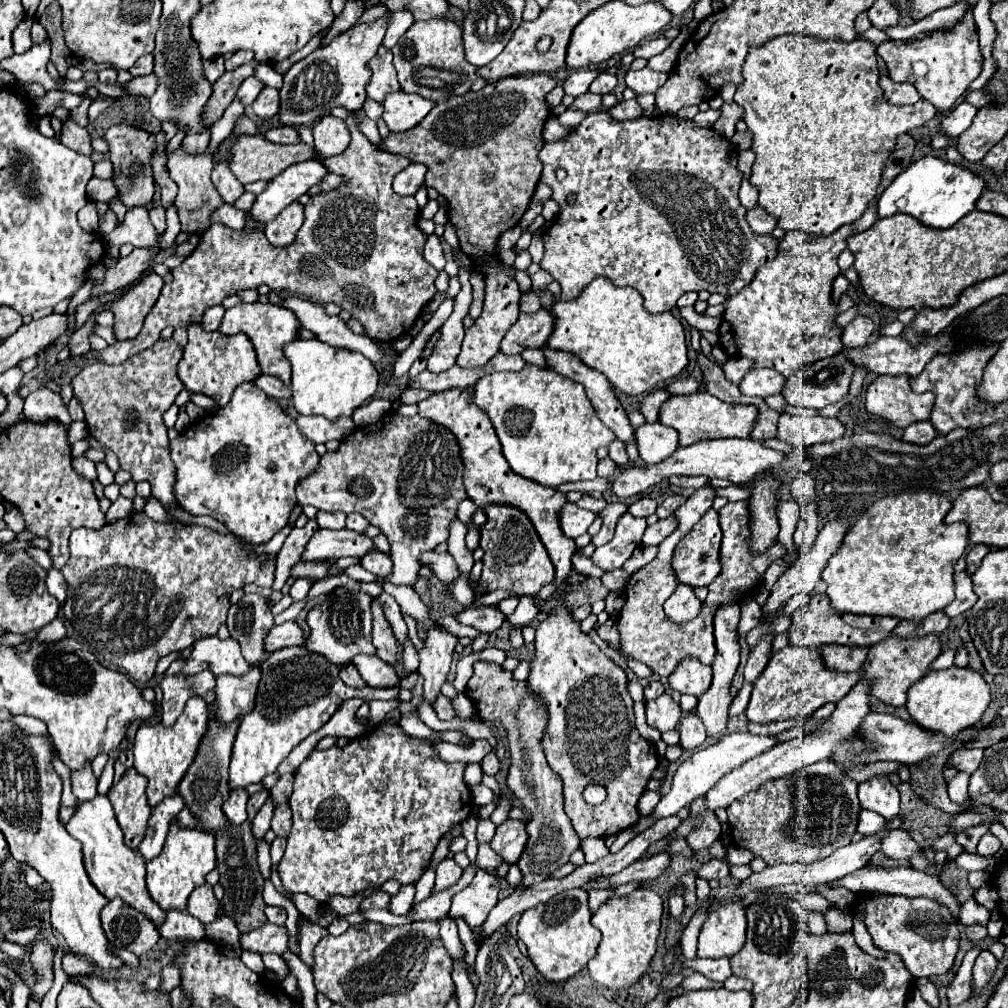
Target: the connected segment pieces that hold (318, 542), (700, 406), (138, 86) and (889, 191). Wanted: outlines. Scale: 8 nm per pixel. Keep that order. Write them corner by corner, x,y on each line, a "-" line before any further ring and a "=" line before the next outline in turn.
318,529
310,539
302,559
320,561
320,559
340,559
340,557
364,557
368,551
376,551
372,539
350,529
=
696,391
690,395
672,395
664,407
660,407
660,423
678,431
680,445
692,445
700,439
718,439
718,437
750,437
758,409
754,405
728,405
708,391
=
144,75
144,77
134,77
128,85
124,85
130,93
134,95
144,95
150,97
156,91
156,77
154,75
=
924,157
912,163
886,187
886,191
878,199
878,215
890,217
894,213
904,211
928,227
948,229
956,221
960,221
966,213
976,209
976,201
984,193
984,187
986,187
984,179
974,171
970,171
968,167
942,161
936,157

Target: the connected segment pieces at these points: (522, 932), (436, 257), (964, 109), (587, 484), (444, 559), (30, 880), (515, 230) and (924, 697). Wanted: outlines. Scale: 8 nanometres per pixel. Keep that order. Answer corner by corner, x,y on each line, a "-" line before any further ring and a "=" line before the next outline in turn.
568,889
548,903
522,913
518,923
518,937
528,947
528,957
538,973
550,983
562,983
580,973
586,963
596,955
600,931
590,923
588,893
584,889
=
428,235
422,255
424,255
424,259
426,259
428,263
432,263
436,269
444,269
446,261
444,261
444,255
442,255
442,245
440,245
440,239
438,239
436,235
=
960,103
958,107
954,107
946,117
944,117
944,121
942,121
942,131
948,135
948,137
958,137
960,133
964,133
968,127
970,127
970,123
974,121
974,117
976,117
976,113
978,113
978,107
974,107
974,105
970,105
970,103
=
597,476
593,480
562,484
558,487
558,491
562,491
562,493
570,493
571,491
582,491
588,493
594,491
603,492
610,487
611,484
608,483
607,479
=
428,551
424,555
420,555
420,565
426,565
432,569
432,573
444,583
444,585
452,585
458,577
458,565
454,563
450,553
436,553
436,551
=
22,863
22,867
24,867
24,874
27,884
33,889
38,889
45,880
27,863
=
515,226
505,231
498,239
498,247
500,250
513,248
521,235
522,229
519,226
=
950,667
944,671
928,671
918,683
908,689
906,697
906,709
918,727
952,737
962,729
972,727
982,717
990,703
990,687
976,671
968,667

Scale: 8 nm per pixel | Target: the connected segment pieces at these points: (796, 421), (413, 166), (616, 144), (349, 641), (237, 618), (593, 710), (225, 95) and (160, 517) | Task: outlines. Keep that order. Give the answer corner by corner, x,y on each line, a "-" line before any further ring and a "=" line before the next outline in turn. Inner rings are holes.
782,413
778,419
778,439
792,447
812,447
816,443
832,441
844,435
844,425
838,419
826,419
822,415
802,417
=
410,163
404,171
400,171
392,183
398,195
414,195
424,185
426,165
424,163
=
586,93
576,97
576,101
572,103
572,109
582,109
588,111
588,119
584,119
574,131
572,135
568,135
562,141
554,141
554,143
546,143
540,151
540,161
544,163
544,171
542,171
542,183
546,183
552,189
552,199
560,205
560,213
554,221
554,227
550,227
548,231
544,231
542,241
544,241
544,257
540,261
540,267
544,271
548,271
554,281
560,283
562,293
560,299
574,299
580,295
580,291
598,275
608,277
612,283
616,283
618,287
634,287
642,297
644,297
644,309
648,313
664,313
664,311
672,311
672,307
676,305
678,297
686,291
708,291
708,293
720,293
724,297
732,297
738,291
742,291
756,275
756,271
762,267
762,263
768,263
770,259
774,259
778,255
778,239
770,237
770,235
756,235
750,231
748,221
746,221
746,209
740,205
738,201
738,189
740,189
740,181
742,181
742,173
738,171
736,163
738,163
738,151
730,145
730,141
726,137
722,137
720,133
716,133
714,129
704,129
698,127
694,121
686,121
680,119
676,115
658,115
658,117
638,117
632,121
614,121
608,113
598,111
594,113
594,109
598,109
602,105
600,95
594,93
-
564,169
568,175
564,181
556,181
556,171
-
568,195
574,195
574,203
568,203
=
336,587
328,593
328,599
324,603
314,605
308,615
306,623
310,627
310,633
306,637
304,647
312,653
324,655
334,665
342,667
352,663
352,657
358,653
374,655
376,649
372,647
372,613
370,613
370,601
372,597
362,591
348,591
346,587
=
246,593
238,603
230,605
226,627
230,637
242,647
242,655
250,665
258,665
266,655
264,637
274,625
274,615
266,597
=
556,607
554,613
548,615
536,629
534,639
534,657
530,661
530,675
526,679
526,687
540,697
540,703
546,705
548,711
548,727
542,737
542,749
546,753
546,761
554,773
560,775
564,783
564,811
572,821
578,837
608,837
618,835
620,831
634,827
640,819
638,799
646,789
646,783
652,771
658,767
658,755
650,741
640,737
634,727
634,711
632,697
626,689
624,671
608,659
588,635
580,631
580,623
572,619
572,613
566,607
-
588,783
604,783
608,789
608,797
602,805
590,807
582,799
582,791
=
252,61
252,63
246,63
242,67
238,67
236,71
232,73
224,73
214,85
212,85
212,99
208,101
208,107
204,107
202,111
202,119
204,119
204,125
214,125
226,111
226,107
232,103
232,99
236,97
236,91
240,87
240,83
254,75
254,69
256,69
258,61
=
150,497
150,499
148,499
148,503
146,503
146,507
144,507
144,513
146,513
150,519
154,519
154,521
164,521
164,519
166,519
166,511
164,511
164,507
156,501
156,497

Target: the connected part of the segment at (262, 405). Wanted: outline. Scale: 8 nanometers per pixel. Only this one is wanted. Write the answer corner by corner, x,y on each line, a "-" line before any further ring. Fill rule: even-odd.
254,383
238,385
230,403
214,415
188,425
172,441
172,463
176,463
176,503
190,515
210,515
224,523
242,541
252,545
268,543
288,523
288,515
296,505
296,483
318,467
314,443
300,435
296,421
282,411
276,399
270,399
-
270,465
276,465
272,471

